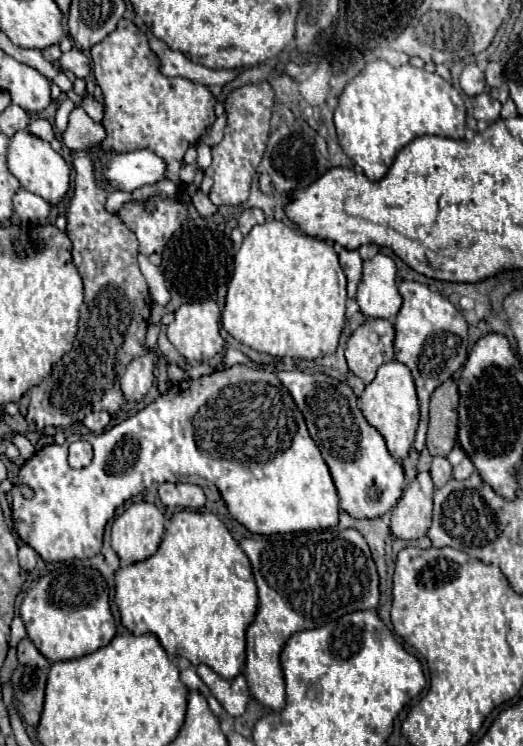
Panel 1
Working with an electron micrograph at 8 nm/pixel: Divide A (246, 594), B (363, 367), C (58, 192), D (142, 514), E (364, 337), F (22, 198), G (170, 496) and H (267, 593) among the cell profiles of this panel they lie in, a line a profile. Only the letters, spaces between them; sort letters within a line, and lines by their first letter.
A
B E
C
D
F
G
H

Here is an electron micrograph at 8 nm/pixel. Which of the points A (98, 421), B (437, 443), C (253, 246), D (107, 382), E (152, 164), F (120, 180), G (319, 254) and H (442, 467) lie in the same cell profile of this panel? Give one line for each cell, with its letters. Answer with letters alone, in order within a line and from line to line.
A
B
C G
D
E F
H

